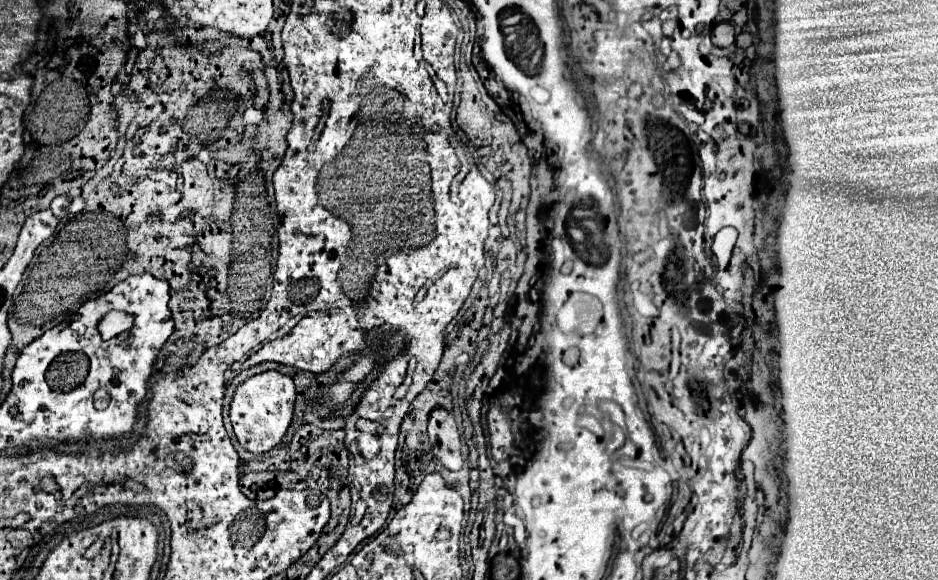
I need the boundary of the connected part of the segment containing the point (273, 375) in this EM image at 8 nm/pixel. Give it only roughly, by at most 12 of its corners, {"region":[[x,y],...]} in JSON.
{"region":[[264,371],[240,383],[230,421],[262,455],[282,443],[296,401],[292,377]]}

